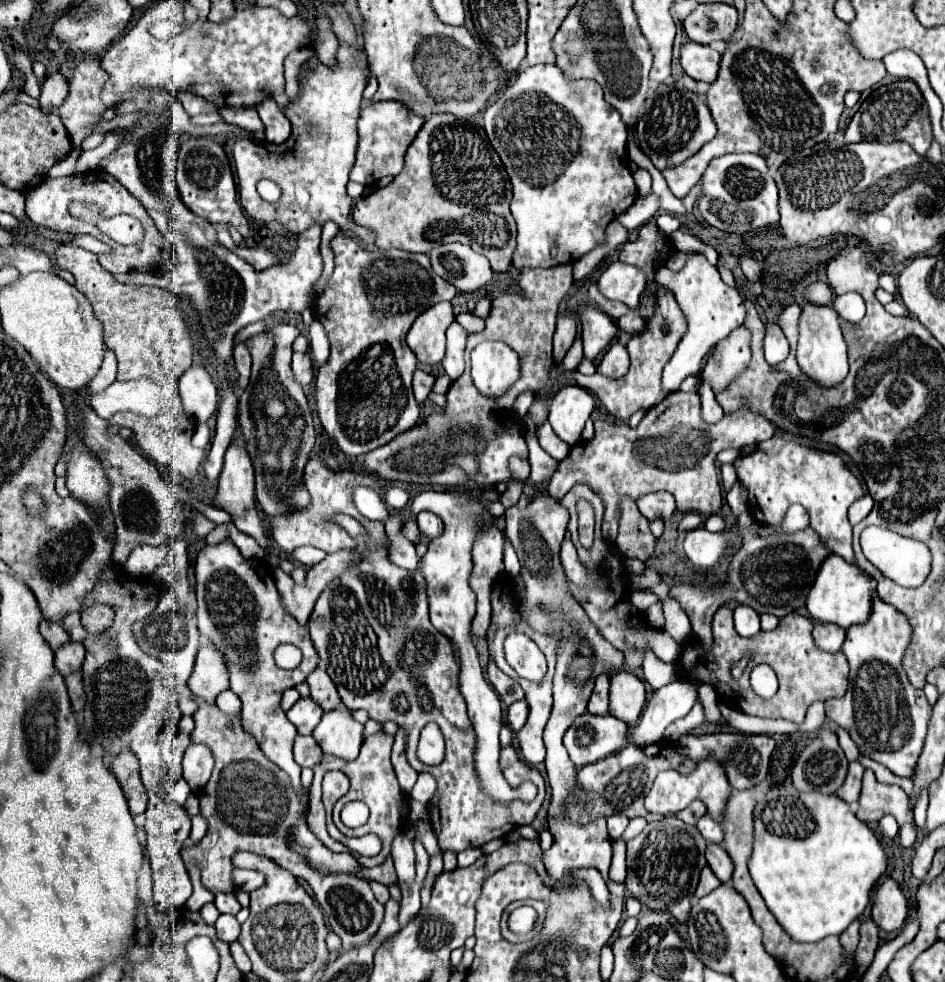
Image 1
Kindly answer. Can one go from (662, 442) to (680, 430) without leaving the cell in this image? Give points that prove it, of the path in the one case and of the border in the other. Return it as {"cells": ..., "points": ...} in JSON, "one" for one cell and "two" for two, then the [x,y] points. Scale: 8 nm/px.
{"cells":"one","points":[[673,440]]}

